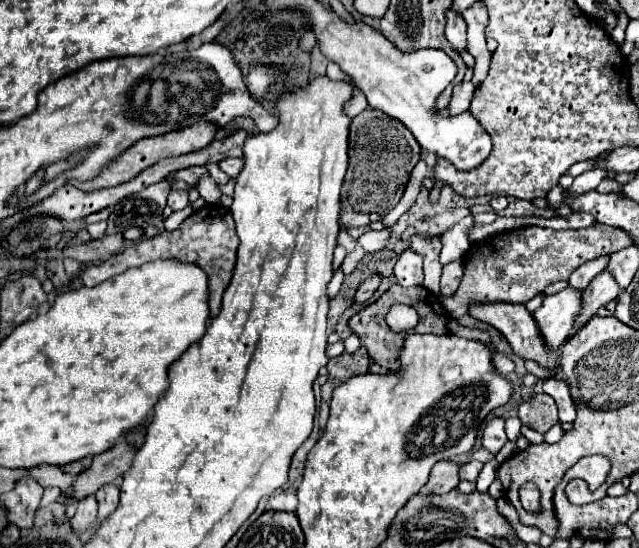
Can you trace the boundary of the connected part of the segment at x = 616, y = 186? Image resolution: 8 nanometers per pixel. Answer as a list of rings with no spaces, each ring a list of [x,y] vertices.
[[[605,178],[603,181],[598,185],[596,191],[599,193],[614,193],[619,192],[623,188],[623,183],[619,183],[619,181],[615,181],[615,179]]]

